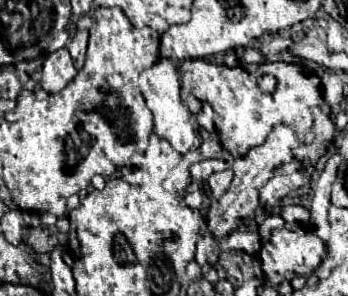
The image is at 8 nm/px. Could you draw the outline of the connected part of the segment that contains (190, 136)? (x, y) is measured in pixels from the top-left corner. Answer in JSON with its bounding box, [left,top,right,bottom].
[140,57,198,155]

